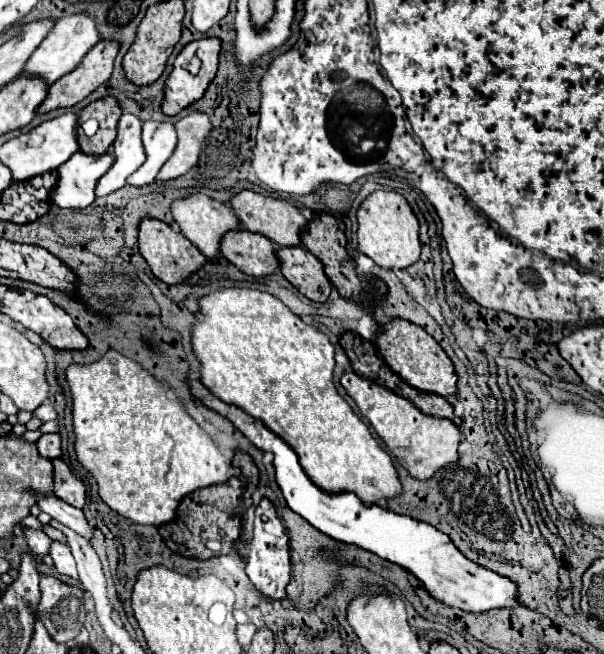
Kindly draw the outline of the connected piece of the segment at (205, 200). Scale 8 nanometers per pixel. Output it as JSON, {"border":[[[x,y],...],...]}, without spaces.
{"border":[[[191,195],[187,199],[179,199],[173,203],[171,207],[173,211],[173,217],[175,217],[175,223],[179,225],[181,233],[207,257],[207,259],[215,259],[215,257],[221,257],[221,239],[225,233],[229,231],[237,231],[241,229],[241,223],[239,219],[235,217],[235,213],[231,211],[229,205],[225,203],[217,203],[205,195]]]}

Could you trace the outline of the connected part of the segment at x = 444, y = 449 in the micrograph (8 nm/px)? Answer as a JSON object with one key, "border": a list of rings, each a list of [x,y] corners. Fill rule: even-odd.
{"border":[[[347,371],[341,377],[341,385],[347,395],[355,401],[359,411],[369,419],[375,433],[383,439],[389,453],[409,471],[415,479],[431,479],[441,467],[457,461],[457,447],[461,443],[459,427],[449,419],[439,419],[425,415],[419,411],[409,399],[389,391],[387,387],[357,375],[355,371]]]}

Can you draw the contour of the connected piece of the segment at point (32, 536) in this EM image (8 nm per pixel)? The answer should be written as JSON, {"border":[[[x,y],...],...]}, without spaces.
{"border":[[[23,529],[25,533],[25,539],[27,539],[27,545],[31,547],[33,553],[37,553],[39,557],[45,557],[49,555],[49,545],[51,545],[51,539],[43,533],[43,531],[35,531],[35,529]]]}

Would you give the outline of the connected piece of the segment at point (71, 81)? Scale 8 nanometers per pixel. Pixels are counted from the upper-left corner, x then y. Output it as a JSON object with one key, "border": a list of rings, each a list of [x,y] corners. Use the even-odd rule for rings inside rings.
{"border":[[[113,41],[97,43],[81,61],[77,69],[63,75],[55,85],[49,87],[45,101],[39,105],[37,113],[49,113],[59,107],[73,107],[91,95],[99,85],[107,83],[113,73],[113,61],[117,57],[119,45]]]}

